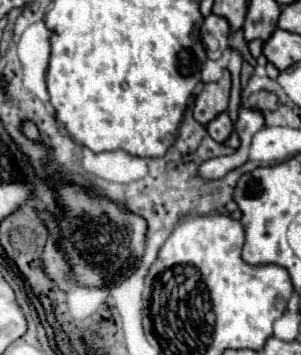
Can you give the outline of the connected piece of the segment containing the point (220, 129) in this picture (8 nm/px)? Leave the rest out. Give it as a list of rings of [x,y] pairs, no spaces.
[[[223,112],[223,114],[219,114],[217,118],[213,118],[205,128],[207,128],[207,132],[209,132],[209,136],[211,136],[213,140],[225,142],[227,136],[229,136],[229,132],[231,132],[231,120],[229,120],[227,112]]]

